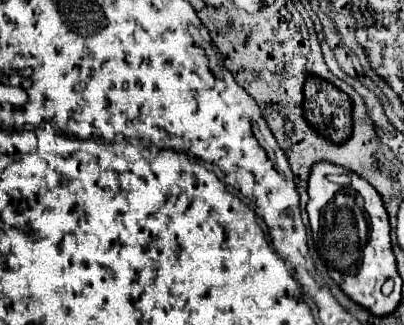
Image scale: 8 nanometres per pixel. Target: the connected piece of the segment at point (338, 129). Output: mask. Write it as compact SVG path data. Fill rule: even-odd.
M309 76L303 88L303 116L329 142L343 144L351 136L351 100L331 82Z

